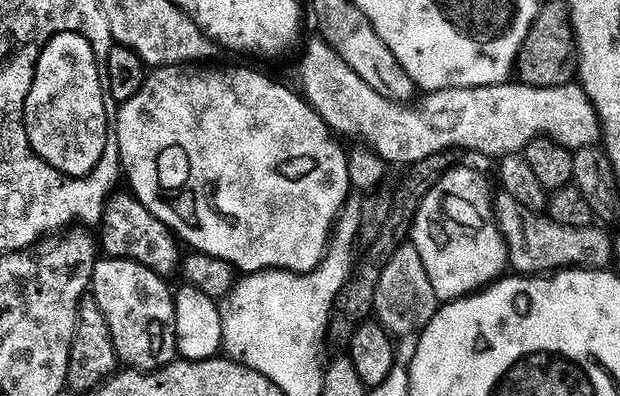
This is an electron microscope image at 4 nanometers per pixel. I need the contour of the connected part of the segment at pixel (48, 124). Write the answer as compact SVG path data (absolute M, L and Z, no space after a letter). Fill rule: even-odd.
M58 33L57 36L47 42L45 48L39 54L38 64L35 66L34 82L31 85L29 96L26 97L26 108L23 114L23 124L26 128L26 136L30 142L31 150L43 162L49 164L53 169L61 172L67 178L87 178L94 173L97 164L100 163L101 156L108 153L108 142L111 142L111 115L107 112L109 107L106 89L101 71L101 64L96 60L96 54L93 52L92 45L89 44L87 37L81 36L80 33Z

